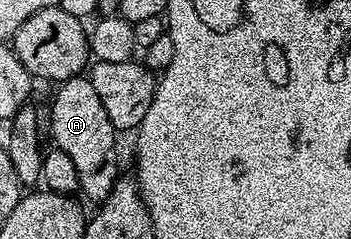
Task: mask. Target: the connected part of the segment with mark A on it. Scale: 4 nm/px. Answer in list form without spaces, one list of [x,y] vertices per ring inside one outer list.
[[[91,78],[68,79],[55,90],[56,96],[52,99],[52,139],[56,142],[53,143],[55,150],[68,154],[74,169],[78,169],[79,194],[84,194],[92,205],[99,205],[111,197],[121,174],[120,163],[116,160],[116,126],[110,117],[106,117],[106,108],[98,98]]]

